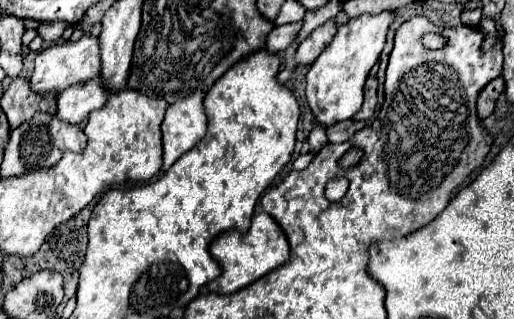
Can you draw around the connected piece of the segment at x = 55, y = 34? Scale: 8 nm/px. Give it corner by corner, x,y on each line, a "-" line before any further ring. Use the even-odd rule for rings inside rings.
40,23
38,25
38,35
46,41
46,43
54,43
62,37
64,29
68,27
68,23

